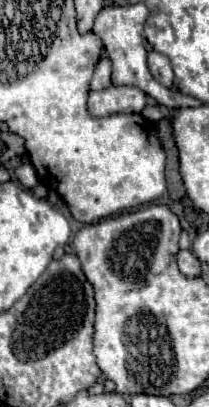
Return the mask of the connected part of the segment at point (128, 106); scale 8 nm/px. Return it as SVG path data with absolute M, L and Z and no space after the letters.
M109 86L99 92L91 92L87 106L89 114L101 118L109 114L133 114L141 112L147 102L147 94L135 86Z

